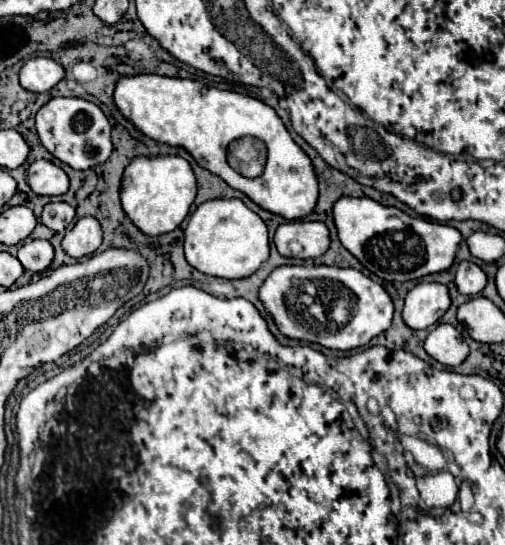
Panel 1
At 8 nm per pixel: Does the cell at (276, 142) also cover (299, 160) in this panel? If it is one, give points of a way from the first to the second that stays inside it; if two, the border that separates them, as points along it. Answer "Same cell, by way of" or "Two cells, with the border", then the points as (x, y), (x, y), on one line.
Same cell, by way of (288, 150)

